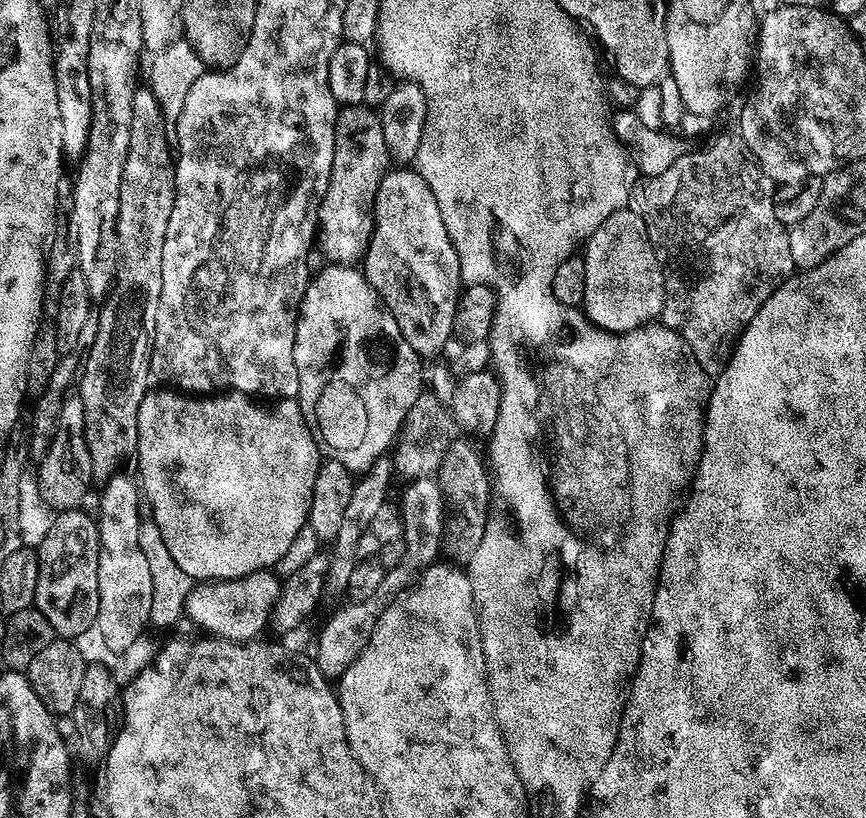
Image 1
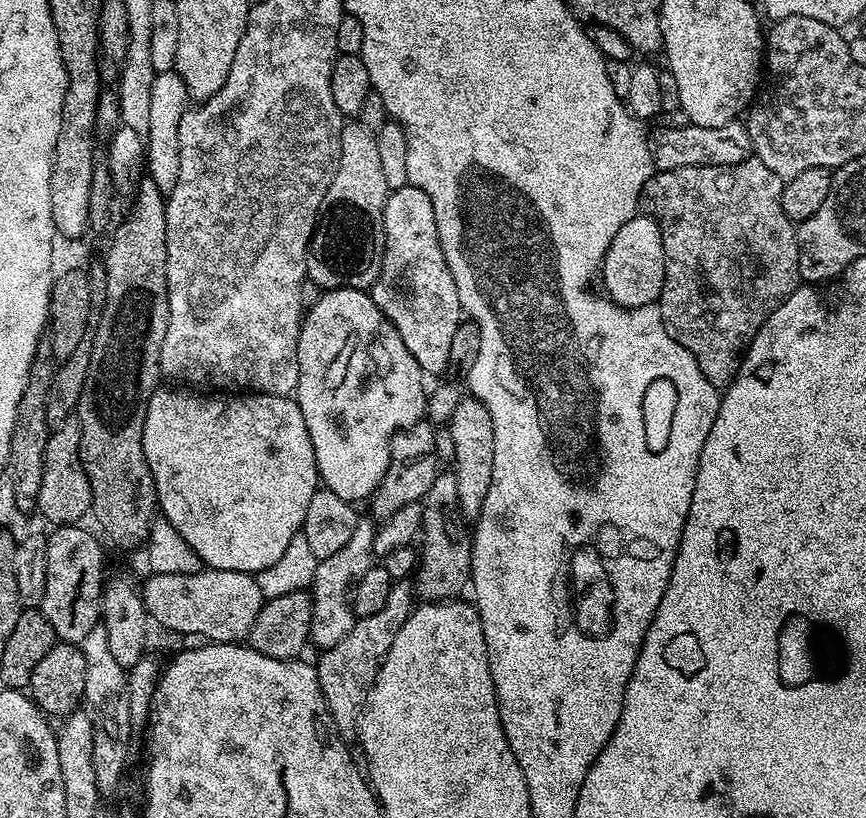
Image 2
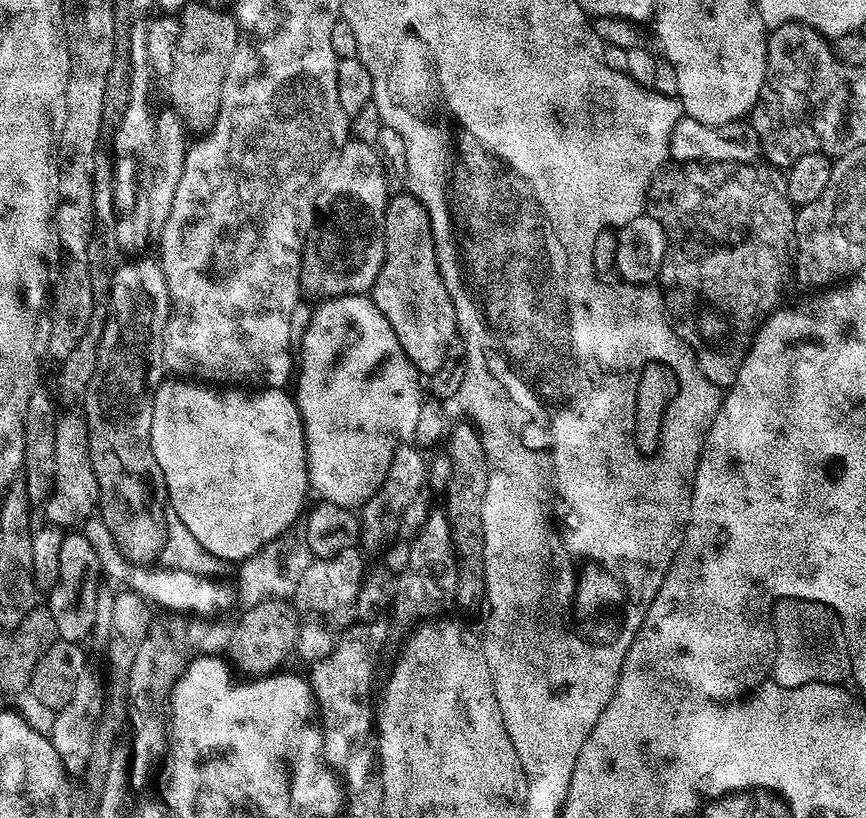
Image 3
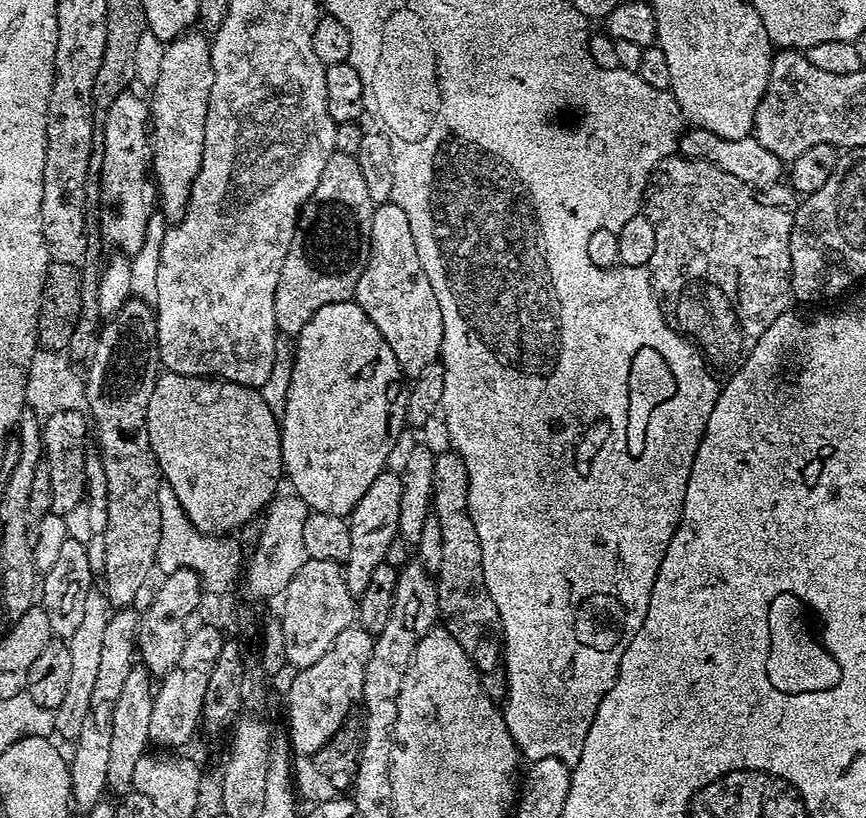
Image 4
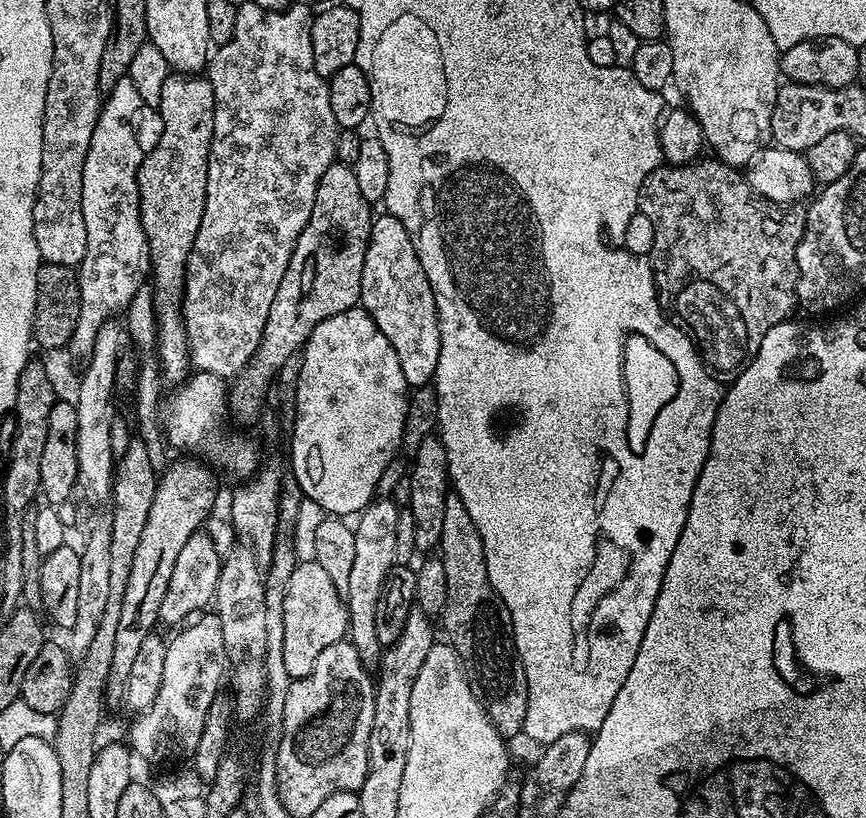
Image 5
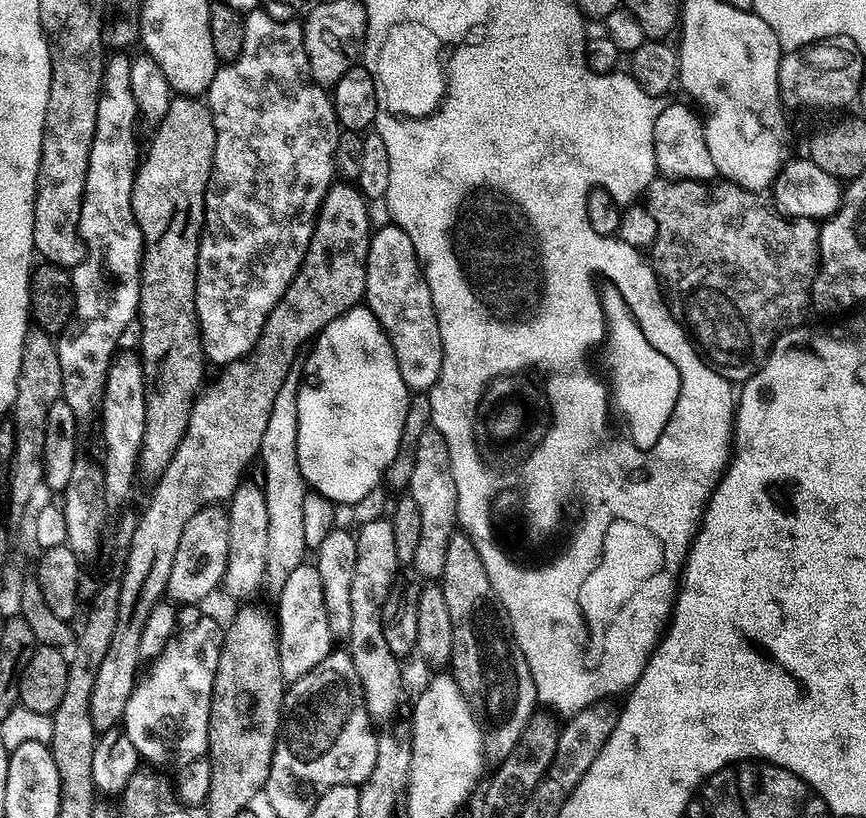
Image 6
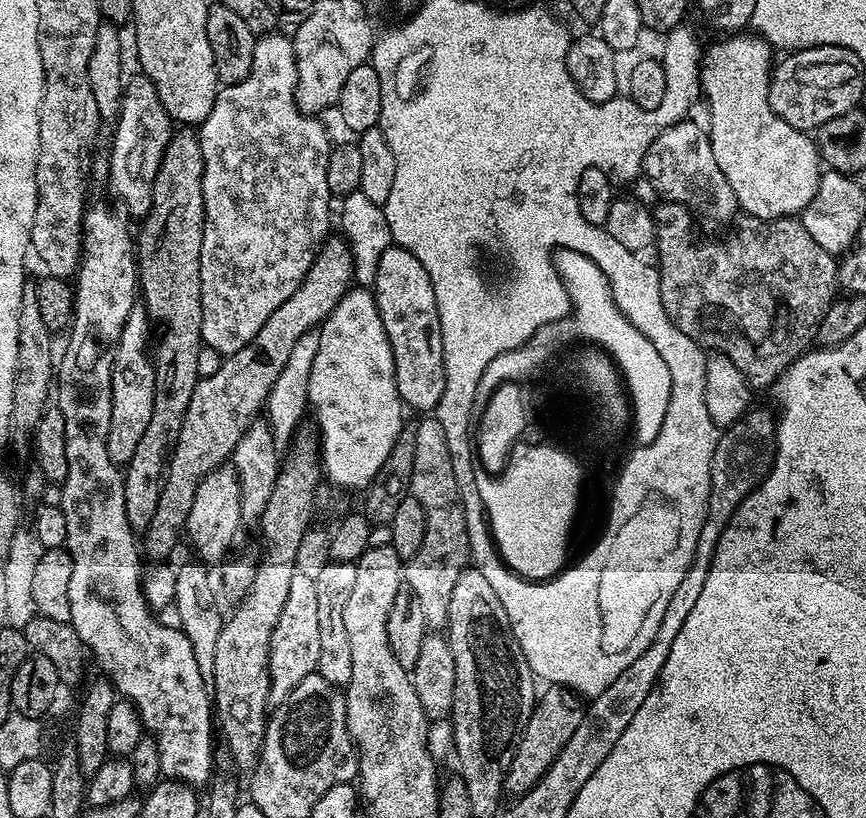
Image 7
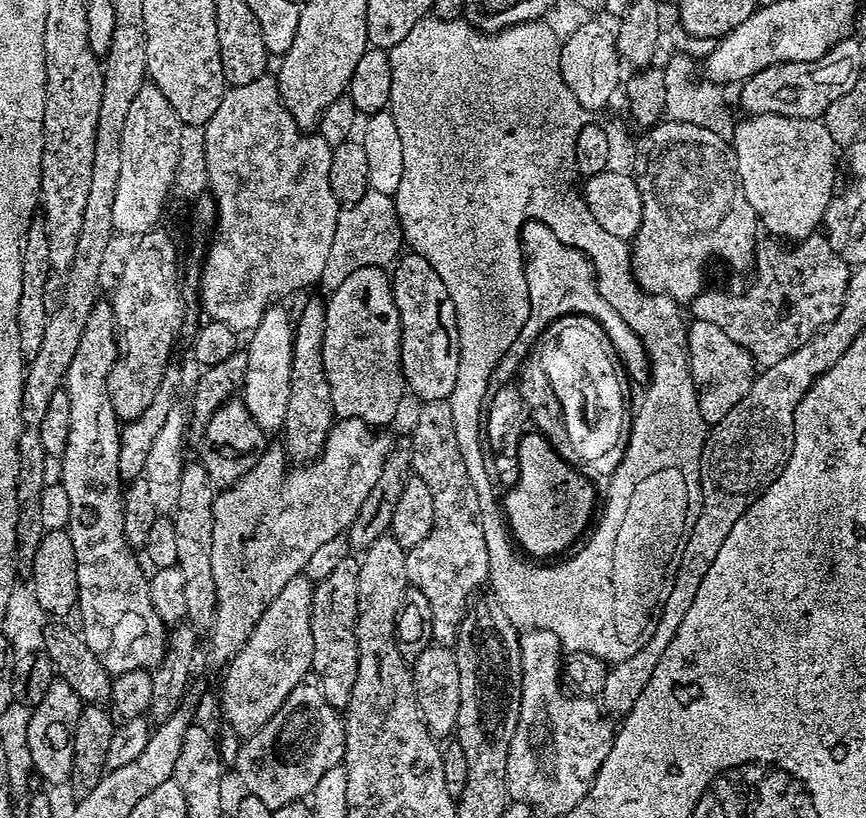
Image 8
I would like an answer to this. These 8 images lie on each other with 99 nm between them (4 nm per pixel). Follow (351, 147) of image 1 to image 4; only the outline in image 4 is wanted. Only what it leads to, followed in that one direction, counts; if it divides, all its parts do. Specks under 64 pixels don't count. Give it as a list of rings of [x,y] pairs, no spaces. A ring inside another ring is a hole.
[[[336,152],[326,162],[314,194],[304,205],[298,234],[278,282],[274,316],[277,329],[283,335],[285,332],[289,338],[295,337],[324,306],[355,297],[358,278],[362,278],[362,270],[366,270],[370,258],[370,222],[375,209],[356,158]]]

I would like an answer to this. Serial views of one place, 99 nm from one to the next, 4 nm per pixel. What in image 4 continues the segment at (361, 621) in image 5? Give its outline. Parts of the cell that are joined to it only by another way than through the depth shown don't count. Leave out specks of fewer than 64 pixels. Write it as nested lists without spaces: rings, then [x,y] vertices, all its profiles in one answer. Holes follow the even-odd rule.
[[[385,470],[378,474],[374,482],[370,482],[370,490],[362,494],[358,506],[354,506],[351,516],[347,517],[350,530],[350,554],[343,561],[344,577],[346,584],[350,586],[350,594],[353,598],[359,598],[374,570],[384,563],[386,550],[390,550],[390,542],[398,539],[400,527],[398,526],[398,514],[402,506],[402,486],[404,485],[399,471]]]

